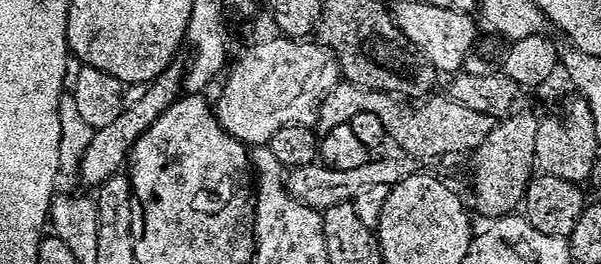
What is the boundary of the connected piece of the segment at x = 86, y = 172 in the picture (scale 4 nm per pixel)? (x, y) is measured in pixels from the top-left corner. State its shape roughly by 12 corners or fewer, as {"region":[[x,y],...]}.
{"region":[[168,64],[92,131],[78,179],[100,186],[128,163],[139,133],[180,95]]}

